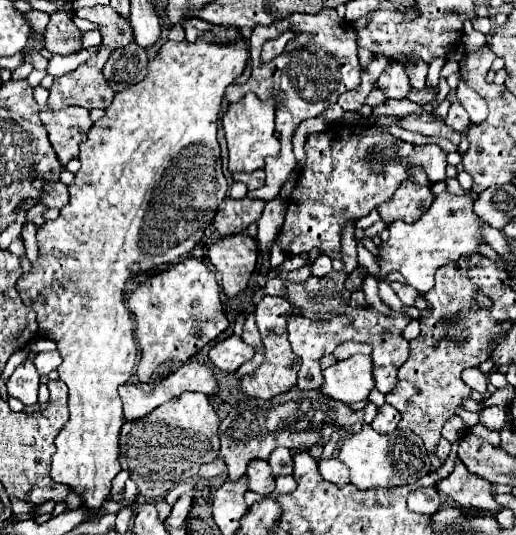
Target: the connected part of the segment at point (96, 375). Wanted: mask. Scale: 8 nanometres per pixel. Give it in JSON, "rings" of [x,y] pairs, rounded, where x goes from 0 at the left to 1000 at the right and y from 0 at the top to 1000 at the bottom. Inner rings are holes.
{"rings":[[[384,71],[376,82],[353,75],[353,79],[333,79],[326,75],[302,101],[298,112],[291,112],[287,123],[287,138],[275,153],[267,153],[264,161],[248,161],[244,168],[229,172],[217,187],[217,194],[205,202],[202,217],[182,228],[182,236],[171,247],[171,262],[155,269],[155,318],[143,325],[143,340],[132,348],[136,359],[136,374],[132,381],[116,393],[116,404],[109,411],[93,411],[85,415],[85,422],[74,426],[70,434],[70,449],[74,449],[74,482],[70,490],[62,490],[62,501],[54,508],[43,512],[43,520],[35,520],[31,527],[31,542],[43,557],[43,564],[50,572],[58,572],[70,587],[74,587],[74,609],[78,609],[78,624],[93,628],[97,636],[105,636],[112,643],[112,658],[120,665],[120,680],[112,688],[116,710],[132,718],[136,725],[136,744],[132,744],[132,759],[136,759],[136,785],[132,793],[116,804],[116,811],[105,822],[109,834],[109,849],[101,852],[101,879],[97,879],[97,893],[109,905],[124,905],[132,908],[140,920],[147,920],[159,935],[159,950],[174,953],[182,964],[198,953],[202,938],[213,935],[217,923],[217,897],[225,893],[225,886],[233,882],[233,864],[229,864],[229,811],[233,811],[233,796],[240,793],[240,778],[236,778],[236,748],[229,740],[229,725],[233,718],[244,718],[256,703],[260,680],[264,680],[264,662],[267,662],[267,643],[264,643],[264,628],[260,628],[260,598],[256,587],[244,572],[240,561],[240,538],[244,527],[267,512],[287,512],[298,501],[314,497],[314,493],[341,493],[353,490],[368,479],[368,471],[376,467],[376,460],[388,452],[388,445],[395,441],[395,430],[411,419],[419,393],[426,389],[426,378],[438,374],[438,359],[442,359],[442,340],[430,325],[430,295],[426,295],[426,269],[419,258],[422,247],[422,217],[426,217],[426,198],[430,198],[430,183],[434,183],[434,168],[473,135],[481,112],[484,112],[484,82],[481,75],[469,79],[450,79],[450,82],[407,82],[395,71]]]}

